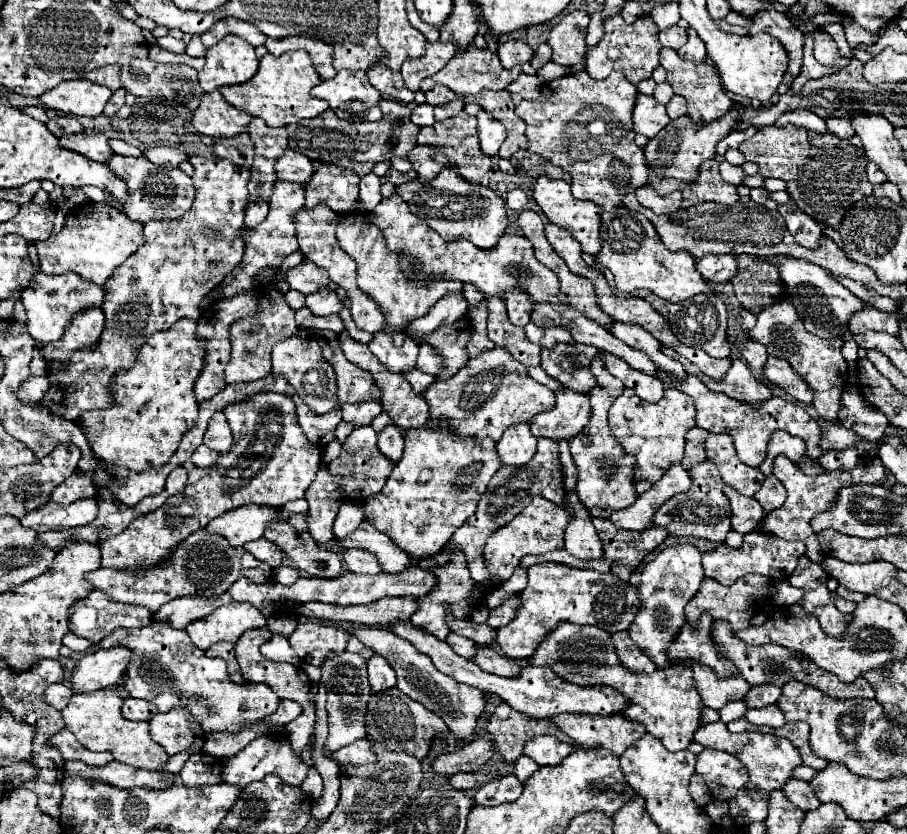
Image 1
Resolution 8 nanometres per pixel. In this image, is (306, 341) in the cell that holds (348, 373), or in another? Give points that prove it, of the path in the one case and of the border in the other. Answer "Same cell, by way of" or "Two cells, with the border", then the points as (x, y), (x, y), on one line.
Two cells, with the border (319, 336), (318, 342), (320, 343), (323, 357), (335, 370), (339, 407)

